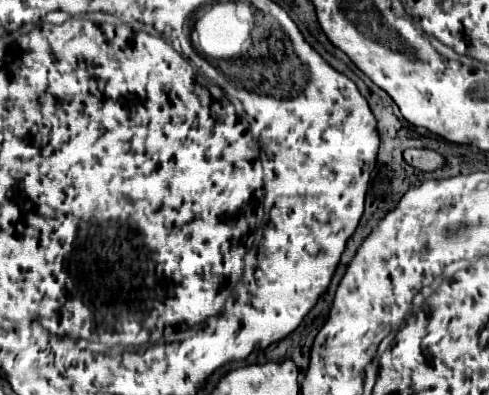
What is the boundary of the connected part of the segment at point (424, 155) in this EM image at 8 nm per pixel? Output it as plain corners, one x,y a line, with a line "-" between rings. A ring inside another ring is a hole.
408,148
404,152
404,158
410,166
424,170
424,172
434,172
438,168
446,166
446,158
440,156
436,150
418,150
418,148

